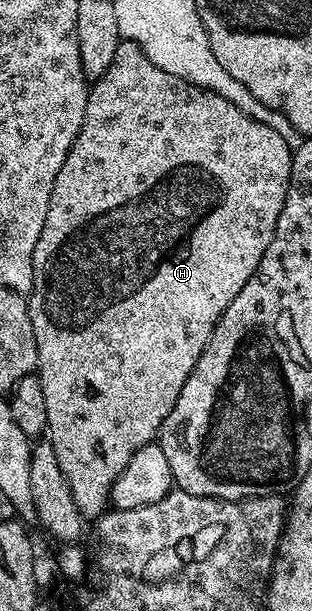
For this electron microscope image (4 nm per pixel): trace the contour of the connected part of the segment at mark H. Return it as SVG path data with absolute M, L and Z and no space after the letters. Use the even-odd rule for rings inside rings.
M121 39L118 50L114 50L114 58L110 61L106 74L102 74L89 87L86 114L82 118L78 138L74 138L74 142L70 146L70 154L66 154L66 162L62 162L62 170L58 170L58 178L54 178L54 190L50 190L50 206L46 210L46 222L42 226L42 234L34 246L32 290L26 296L30 310L30 326L34 326L34 342L38 346L36 366L42 382L42 395L46 398L46 422L48 423L46 440L47 443L54 446L54 454L58 454L58 466L62 466L62 474L66 474L66 482L70 482L70 494L74 494L74 502L78 506L81 516L99 518L105 514L118 474L122 474L122 470L126 470L126 466L135 452L142 450L142 446L153 443L159 437L162 422L166 422L166 414L170 414L170 410L174 410L174 402L178 402L178 394L182 394L182 386L186 386L186 378L190 378L202 350L210 342L210 334L214 330L214 326L219 322L226 306L230 306L230 302L234 302L234 298L238 298L238 290L242 290L242 286L246 286L246 282L250 282L254 270L258 270L258 262L262 262L262 254L266 254L266 250L274 238L274 230L278 226L278 218L282 215L282 206L286 202L286 190L292 169L292 154L290 146L286 146L286 142L282 138L282 134L278 134L278 130L270 130L270 126L262 126L262 122L242 114L242 110L238 110L238 106L234 106L234 102L226 102L226 98L222 98L218 94L208 92L205 88L199 88L193 84L187 84L182 78L174 78L174 74L166 74L166 70L154 66L154 62L150 62L150 58L146 58L143 50L132 40Z

